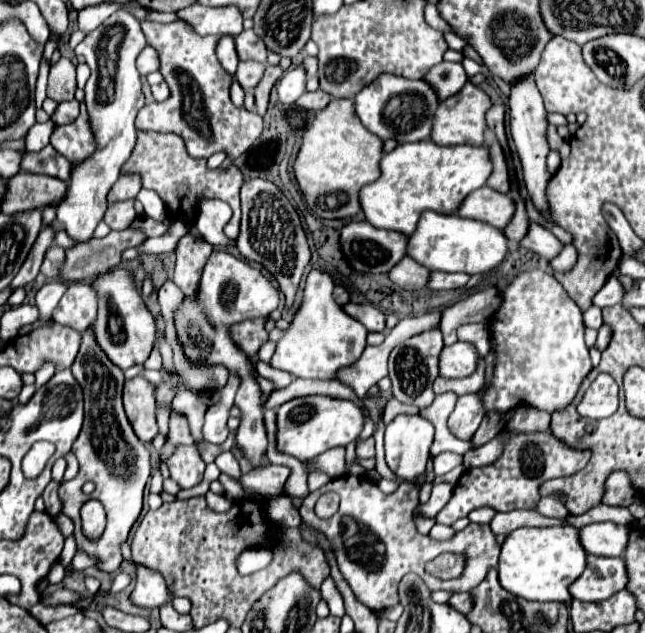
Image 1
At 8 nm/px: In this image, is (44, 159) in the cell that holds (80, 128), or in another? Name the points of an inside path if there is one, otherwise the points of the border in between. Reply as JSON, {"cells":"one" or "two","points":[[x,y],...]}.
{"cells":"two","points":[[50,143],[63,158],[66,158],[66,161],[71,163],[73,168]]}

